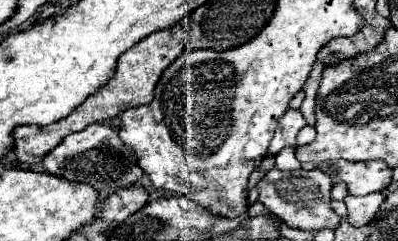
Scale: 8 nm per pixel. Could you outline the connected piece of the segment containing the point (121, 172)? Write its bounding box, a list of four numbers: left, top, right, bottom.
[43,125,143,195]

